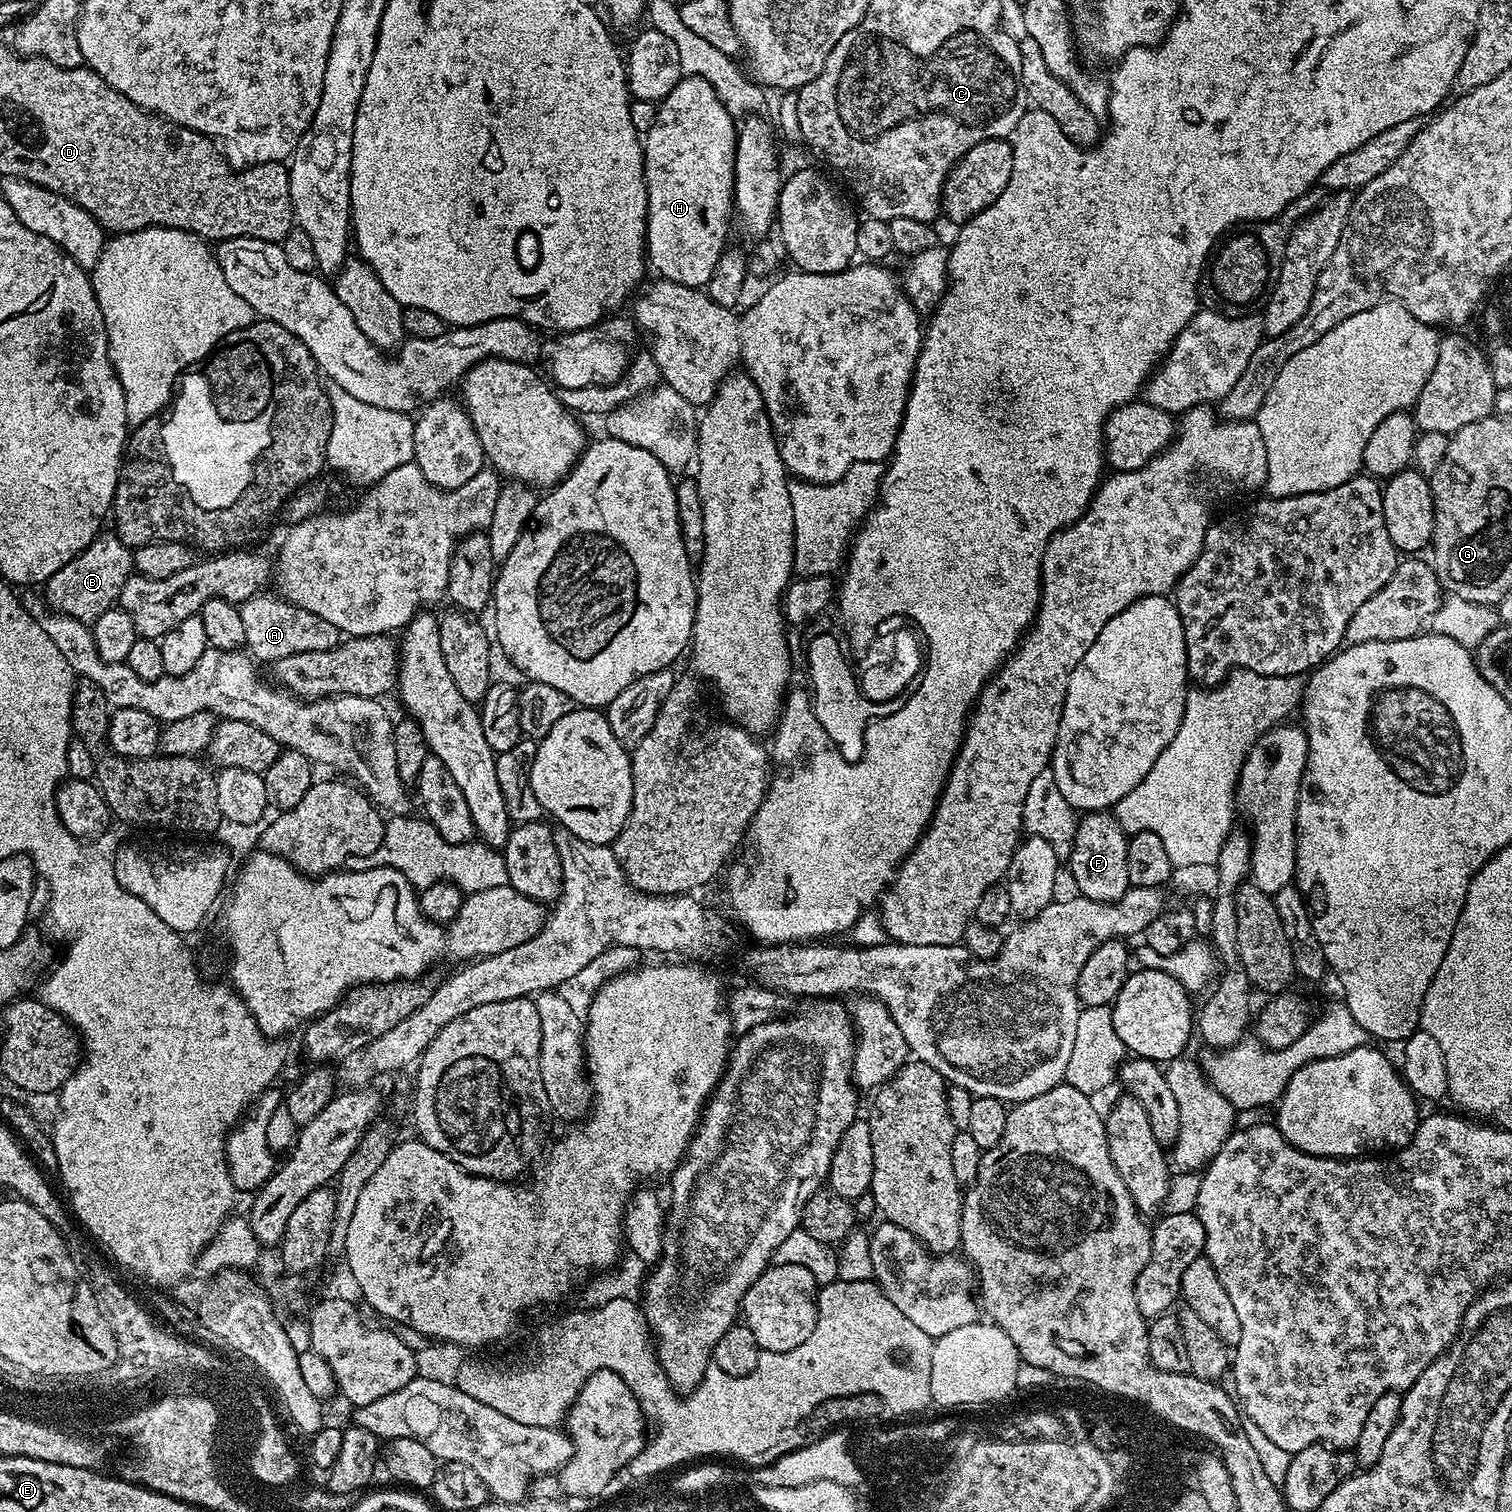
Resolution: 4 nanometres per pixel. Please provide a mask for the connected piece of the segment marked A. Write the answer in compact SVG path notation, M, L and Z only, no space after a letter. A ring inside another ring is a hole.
M279 594L268 595L251 596L239 605L242 623L246 629L246 648L257 661L275 662L282 658L290 658L290 654L295 652L330 650L334 645L341 643L341 632L330 626L330 622L318 618L318 614L302 610Z

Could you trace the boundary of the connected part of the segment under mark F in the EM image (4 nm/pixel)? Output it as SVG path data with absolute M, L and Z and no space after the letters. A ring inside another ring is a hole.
M1111 811L1085 812L1079 817L1072 855L1066 860L1072 867L1072 880L1079 895L1098 902L1114 902L1126 894L1130 886L1126 874L1128 837Z

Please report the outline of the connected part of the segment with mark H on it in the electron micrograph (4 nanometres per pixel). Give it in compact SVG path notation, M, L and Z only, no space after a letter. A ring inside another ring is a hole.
M685 76L666 94L666 98L659 101L657 118L654 126L648 132L643 133L642 143L644 145L644 181L646 182L646 194L648 195L648 234L646 237L646 260L649 265L656 267L657 277L669 280L682 286L703 289L710 282L710 274L714 274L714 268L718 266L718 258L722 258L725 248L729 247L728 223L734 220L734 197L736 194L736 137L738 135L738 124L733 113L726 110L722 98L718 98L716 88L706 82L701 76Z

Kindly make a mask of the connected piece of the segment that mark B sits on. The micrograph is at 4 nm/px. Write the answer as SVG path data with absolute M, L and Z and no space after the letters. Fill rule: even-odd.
M101 531L90 542L90 546L86 546L86 550L66 562L66 566L62 566L62 570L58 570L58 574L54 574L43 585L42 596L47 607L83 624L92 625L119 601L122 586L134 572L133 553L133 549L122 543L115 531Z

